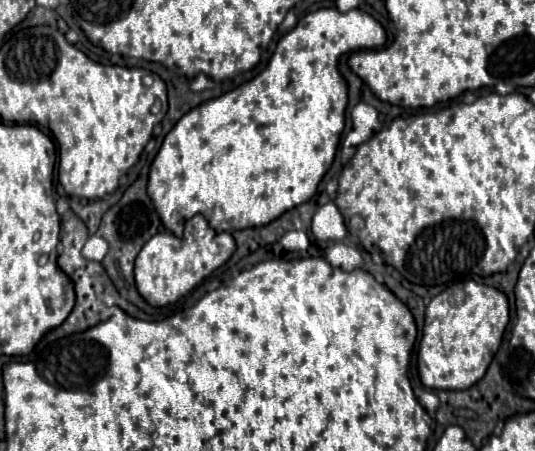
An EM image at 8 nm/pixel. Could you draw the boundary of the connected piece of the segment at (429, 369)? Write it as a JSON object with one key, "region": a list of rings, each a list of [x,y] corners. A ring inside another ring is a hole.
{"region":[[[466,280],[434,296],[426,308],[426,324],[418,346],[418,376],[426,388],[466,390],[476,384],[492,362],[508,324],[506,296],[486,284]]]}

